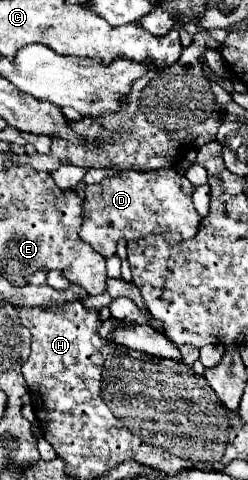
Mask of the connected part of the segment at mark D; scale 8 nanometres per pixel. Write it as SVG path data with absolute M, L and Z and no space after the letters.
M174 168L150 172L116 172L112 180L86 188L80 238L92 244L92 248L102 256L116 254L116 242L120 238L138 240L148 234L164 234L170 244L188 240L198 232L202 220L192 204L192 194L194 186Z

